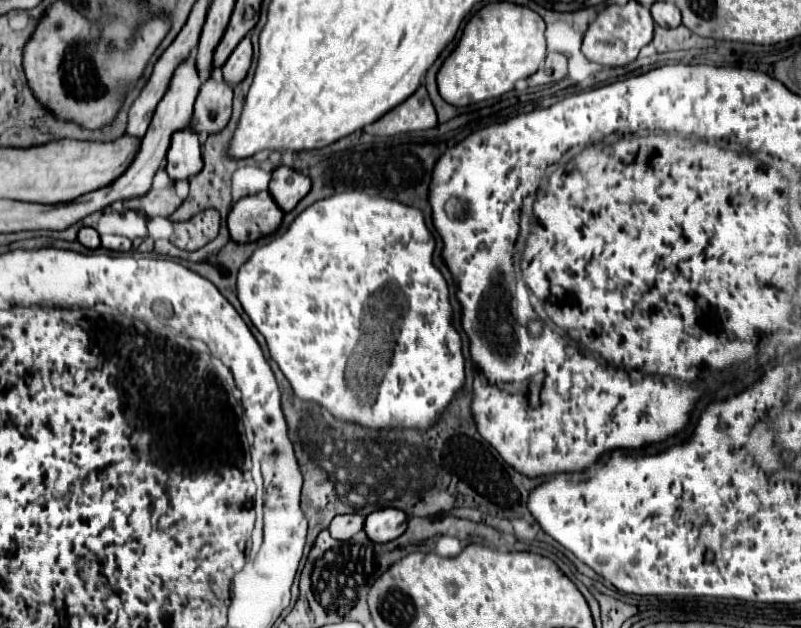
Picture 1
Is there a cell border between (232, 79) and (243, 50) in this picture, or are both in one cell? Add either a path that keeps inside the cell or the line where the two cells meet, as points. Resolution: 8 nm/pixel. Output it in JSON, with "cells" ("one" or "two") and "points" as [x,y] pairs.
{"cells":"one","points":[[238,69]]}

